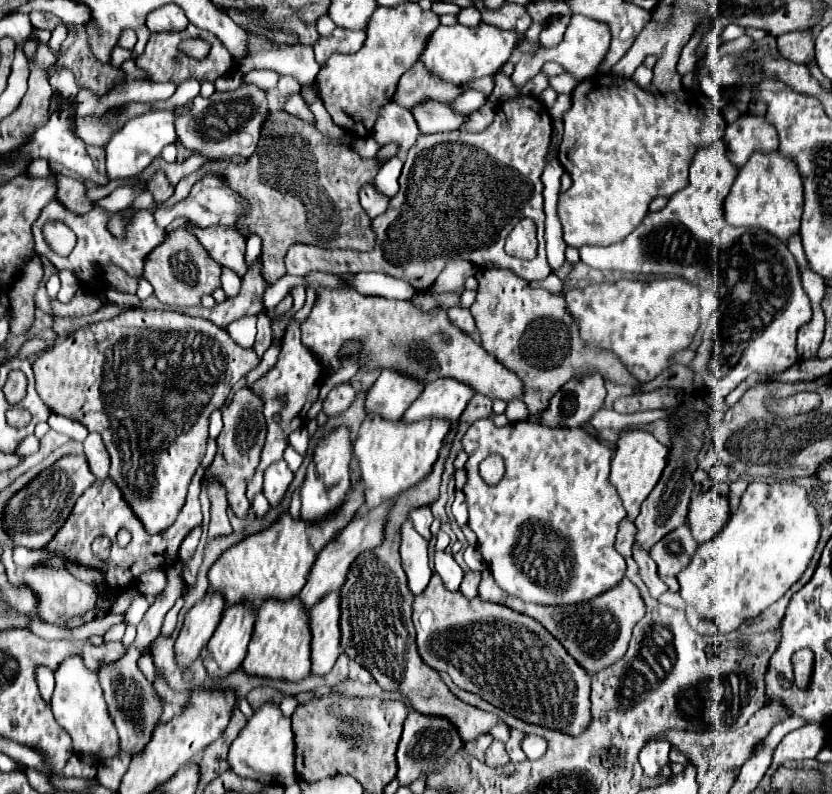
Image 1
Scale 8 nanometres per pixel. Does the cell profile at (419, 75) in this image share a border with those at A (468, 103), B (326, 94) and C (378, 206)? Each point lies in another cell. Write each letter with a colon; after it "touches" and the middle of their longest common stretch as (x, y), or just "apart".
A: touches (457, 97)
B: touches (400, 78)
C: apart

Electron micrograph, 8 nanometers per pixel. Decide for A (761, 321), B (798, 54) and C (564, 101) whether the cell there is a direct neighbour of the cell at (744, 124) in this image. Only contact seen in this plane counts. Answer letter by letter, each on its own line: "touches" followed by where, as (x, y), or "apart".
A: touches (726, 154)
B: apart
C: apart

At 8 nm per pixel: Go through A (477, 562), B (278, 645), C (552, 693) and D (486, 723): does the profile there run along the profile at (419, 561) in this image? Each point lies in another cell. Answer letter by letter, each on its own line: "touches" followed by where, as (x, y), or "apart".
A: apart
B: apart
C: touches (425, 587)
D: touches (400, 560)

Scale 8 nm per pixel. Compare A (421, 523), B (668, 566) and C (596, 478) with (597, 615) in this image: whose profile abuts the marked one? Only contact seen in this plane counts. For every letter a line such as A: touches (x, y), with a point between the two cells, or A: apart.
A: apart
B: apart
C: touches (547, 604)

